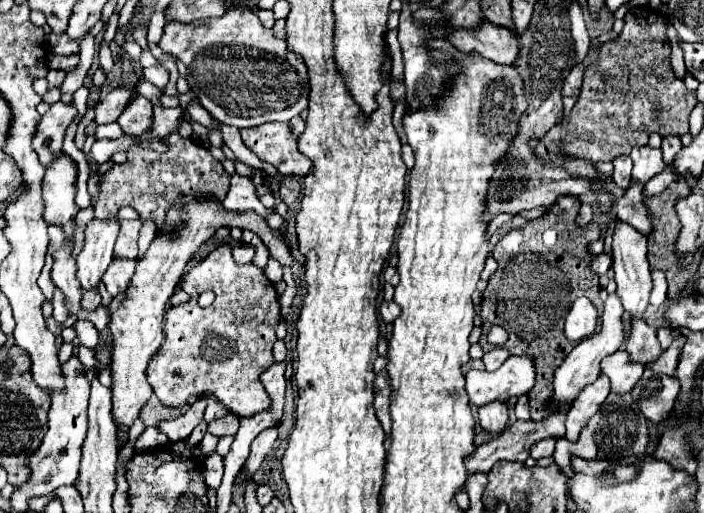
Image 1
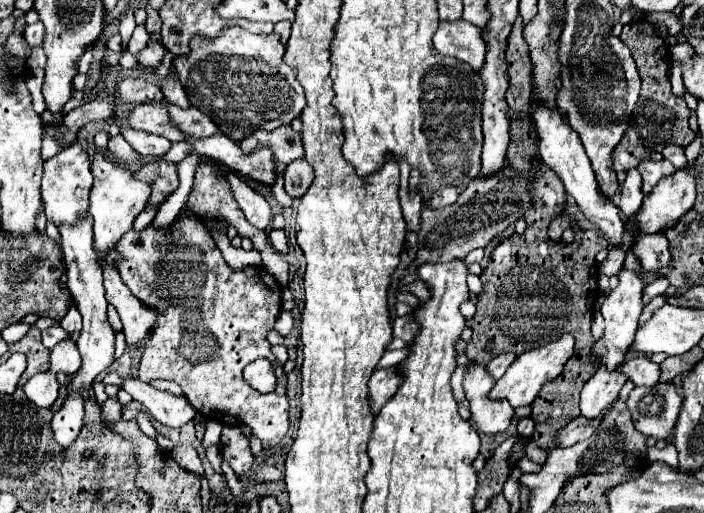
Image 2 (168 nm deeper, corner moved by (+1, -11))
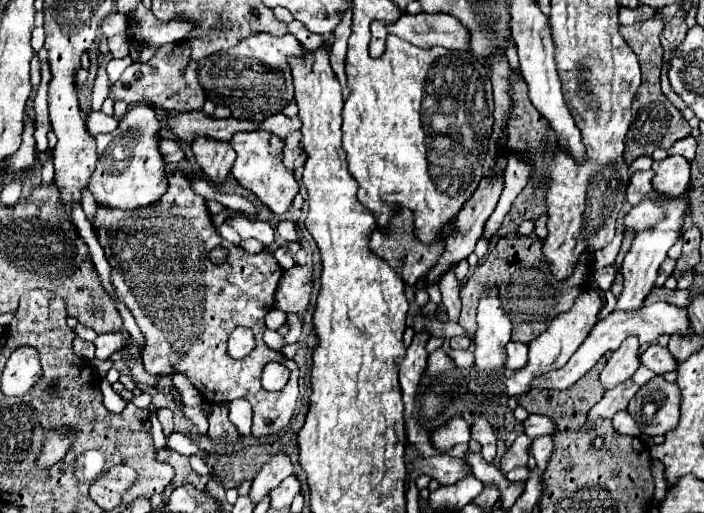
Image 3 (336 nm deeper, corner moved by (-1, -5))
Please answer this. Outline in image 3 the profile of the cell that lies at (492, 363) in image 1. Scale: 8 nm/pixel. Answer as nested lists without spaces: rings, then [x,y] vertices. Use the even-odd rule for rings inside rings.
[[[508,342],[506,344],[506,354],[508,354],[506,368],[508,370],[518,370],[518,368],[522,368],[526,364],[528,346],[526,344],[520,344],[520,342]]]

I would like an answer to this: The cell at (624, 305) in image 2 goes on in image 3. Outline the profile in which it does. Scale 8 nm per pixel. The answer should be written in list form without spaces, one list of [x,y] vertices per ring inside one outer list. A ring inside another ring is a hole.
[[[670,198],[670,200],[664,200],[662,204],[666,208],[666,218],[662,222],[658,222],[654,228],[636,234],[636,238],[632,240],[630,250],[624,256],[624,262],[622,262],[624,288],[622,288],[620,296],[616,298],[616,310],[638,310],[638,308],[642,308],[644,298],[654,288],[654,282],[656,282],[656,276],[658,276],[658,268],[666,260],[666,252],[678,240],[678,234],[682,232],[684,216],[688,214],[688,204],[684,200],[680,200],[680,198]]]

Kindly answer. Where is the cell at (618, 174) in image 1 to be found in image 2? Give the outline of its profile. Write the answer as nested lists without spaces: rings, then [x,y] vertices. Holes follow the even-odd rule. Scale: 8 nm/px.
[[[638,168],[628,170],[624,184],[620,184],[620,206],[618,206],[626,216],[636,214],[636,208],[640,208],[644,200],[644,194],[640,192],[640,184],[642,184],[642,176]]]

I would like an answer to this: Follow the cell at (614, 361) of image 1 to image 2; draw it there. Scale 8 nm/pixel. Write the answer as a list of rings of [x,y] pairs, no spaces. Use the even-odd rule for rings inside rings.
[[[638,356],[620,364],[620,372],[624,372],[636,386],[656,386],[660,382],[660,366],[654,364],[646,356]]]

